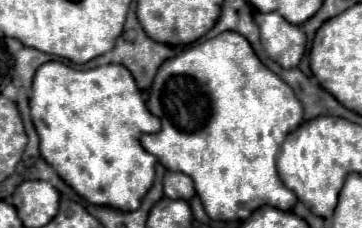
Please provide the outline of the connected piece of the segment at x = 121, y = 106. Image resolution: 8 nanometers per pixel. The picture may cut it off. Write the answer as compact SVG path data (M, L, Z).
M46 62L42 64L38 70L36 70L36 76L34 76L34 84L32 84L32 96L30 96L30 110L32 110L32 120L34 120L34 126L36 126L36 132L40 136L40 154L42 158L56 168L58 176L70 184L84 200L92 202L92 204L98 204L98 206L112 206L112 208L118 208L118 210L136 210L140 206L140 200L144 198L144 194L148 192L148 188L152 186L154 182L154 166L156 166L156 158L152 154L148 154L142 144L140 144L140 136L144 132L156 132L160 130L160 118L156 118L144 104L142 100L142 94L132 78L132 74L128 72L128 68L124 68L122 64L108 64L108 66L100 66L100 68L92 68L92 70L76 70L76 68L70 68L62 62Z

